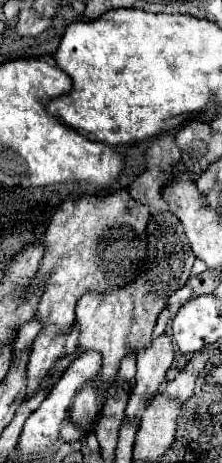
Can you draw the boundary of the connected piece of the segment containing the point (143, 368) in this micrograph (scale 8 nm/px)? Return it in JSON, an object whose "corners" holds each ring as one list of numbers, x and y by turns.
{"corners":[[161,334,151,342,147,350,139,350,137,354,137,384,131,392,129,404,125,408,125,422,139,422,147,402,159,392,159,384,165,382,165,374,173,362,173,346,169,336]]}

